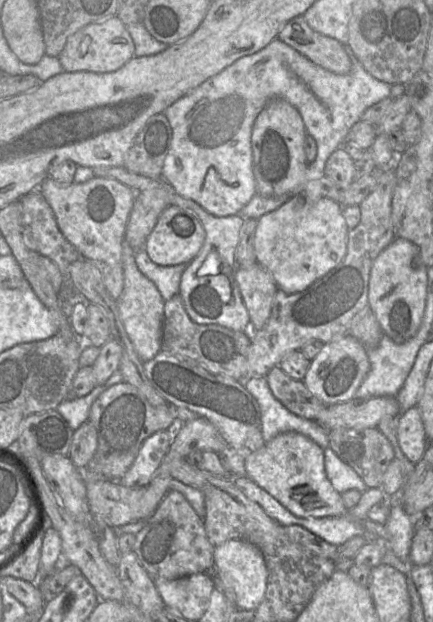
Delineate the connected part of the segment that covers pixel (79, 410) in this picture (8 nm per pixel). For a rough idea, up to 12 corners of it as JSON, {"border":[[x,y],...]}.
{"border":[[118,369],[86,396],[65,399],[56,410],[75,431],[89,419],[91,406],[109,387],[124,381]]}

